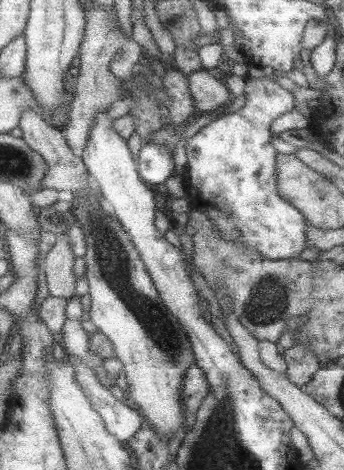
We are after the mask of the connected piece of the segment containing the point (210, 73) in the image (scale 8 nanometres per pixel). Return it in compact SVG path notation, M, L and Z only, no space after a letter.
M201 66L189 74L189 80L197 113L206 114L208 111L215 111L233 100L233 93L225 83L216 79L213 69Z

